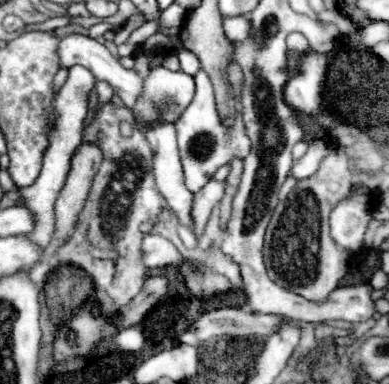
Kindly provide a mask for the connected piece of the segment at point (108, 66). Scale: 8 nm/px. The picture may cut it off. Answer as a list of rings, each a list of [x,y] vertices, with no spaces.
[[[70,33],[70,35],[62,35],[58,37],[58,55],[60,55],[60,67],[72,67],[72,65],[84,65],[86,69],[92,71],[92,75],[96,77],[96,81],[106,81],[114,93],[124,101],[126,107],[132,107],[138,99],[138,95],[142,93],[142,81],[144,81],[144,73],[136,71],[136,69],[124,69],[118,61],[118,57],[114,57],[106,45],[102,45],[100,41],[88,37],[88,35],[80,35],[80,33]]]

